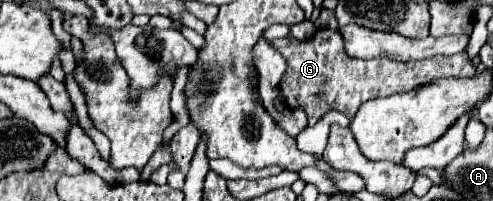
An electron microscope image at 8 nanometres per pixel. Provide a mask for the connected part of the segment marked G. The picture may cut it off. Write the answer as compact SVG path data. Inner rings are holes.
M318 30L312 40L298 42L292 36L282 40L272 40L272 46L286 58L288 68L280 80L280 92L286 98L288 108L302 108L308 116L308 126L314 126L326 112L338 110L352 118L360 104L378 96L392 96L398 92L408 92L418 86L444 77L470 77L476 70L468 62L466 54L456 56L434 56L416 62L394 62L388 58L356 60L346 56L342 50L342 36L338 30ZM322 90L322 96L318 92Z

